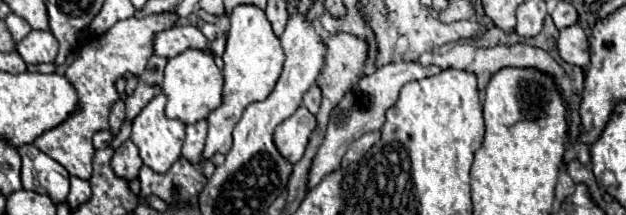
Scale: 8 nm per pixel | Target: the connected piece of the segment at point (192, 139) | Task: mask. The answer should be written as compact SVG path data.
M204 119L186 125L186 139L184 139L184 145L182 145L182 155L192 165L196 165L196 161L200 161L204 141L206 141L206 121Z

